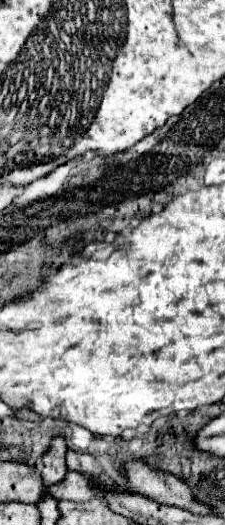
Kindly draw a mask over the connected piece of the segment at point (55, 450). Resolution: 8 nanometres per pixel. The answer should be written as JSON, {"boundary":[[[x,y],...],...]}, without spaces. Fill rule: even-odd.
{"boundary":[[[62,435],[52,437],[48,451],[42,457],[42,479],[44,485],[52,485],[64,479],[66,467],[66,439]]]}

